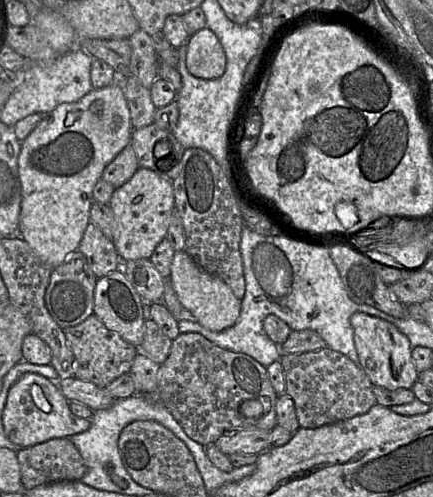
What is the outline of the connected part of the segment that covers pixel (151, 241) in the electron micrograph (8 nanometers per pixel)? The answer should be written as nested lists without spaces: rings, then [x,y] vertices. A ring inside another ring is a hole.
[[[140,167],[125,184],[115,189],[109,206],[115,218],[112,242],[121,260],[150,259],[157,245],[166,238],[175,209],[172,181],[153,170]]]

